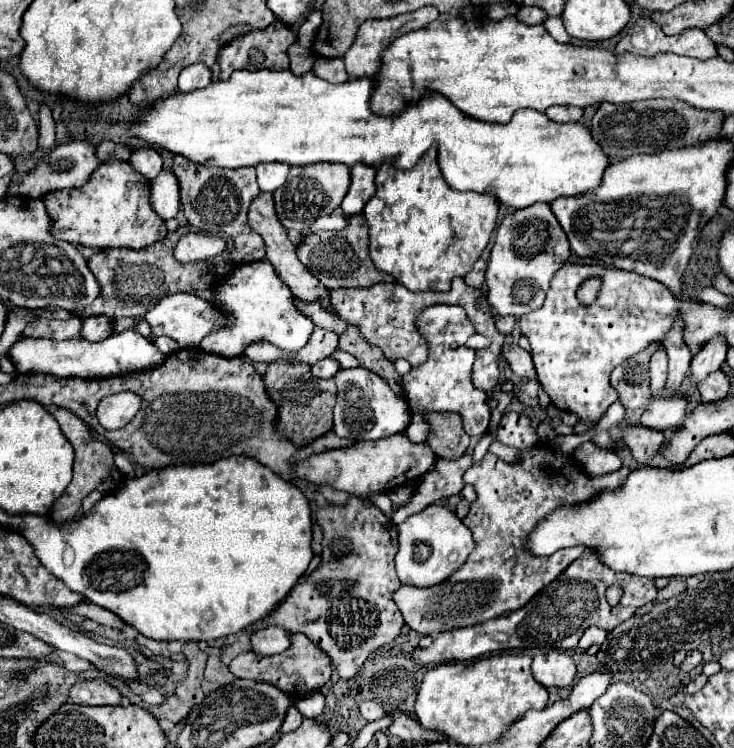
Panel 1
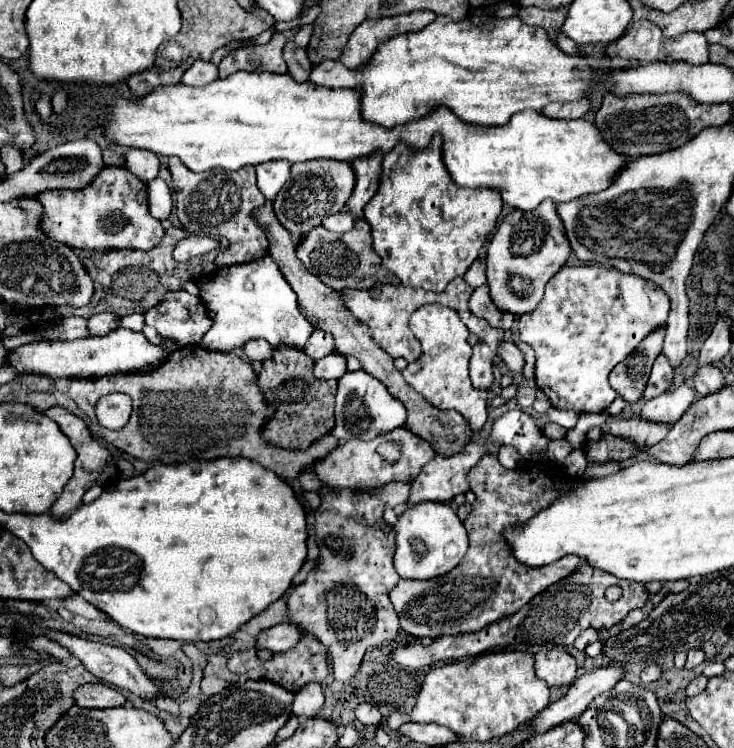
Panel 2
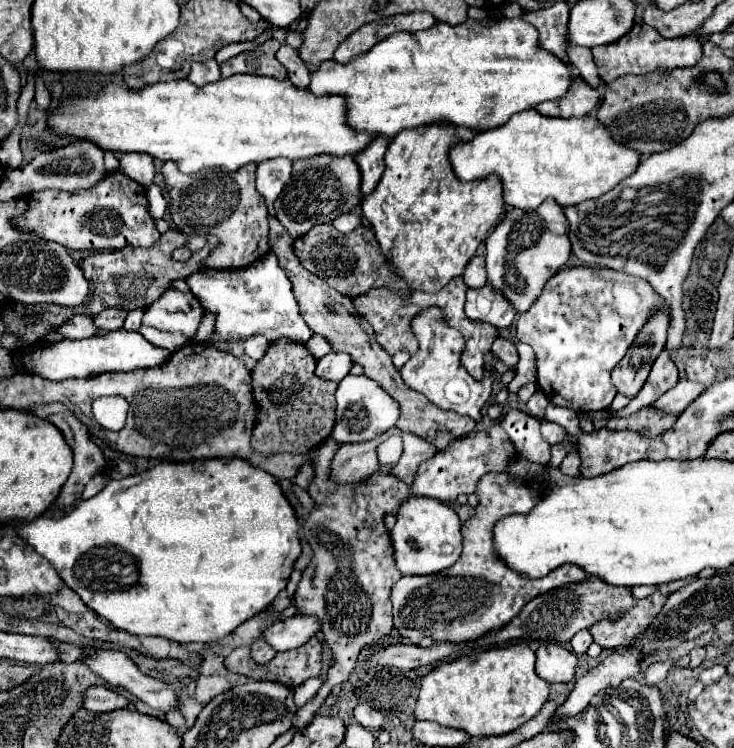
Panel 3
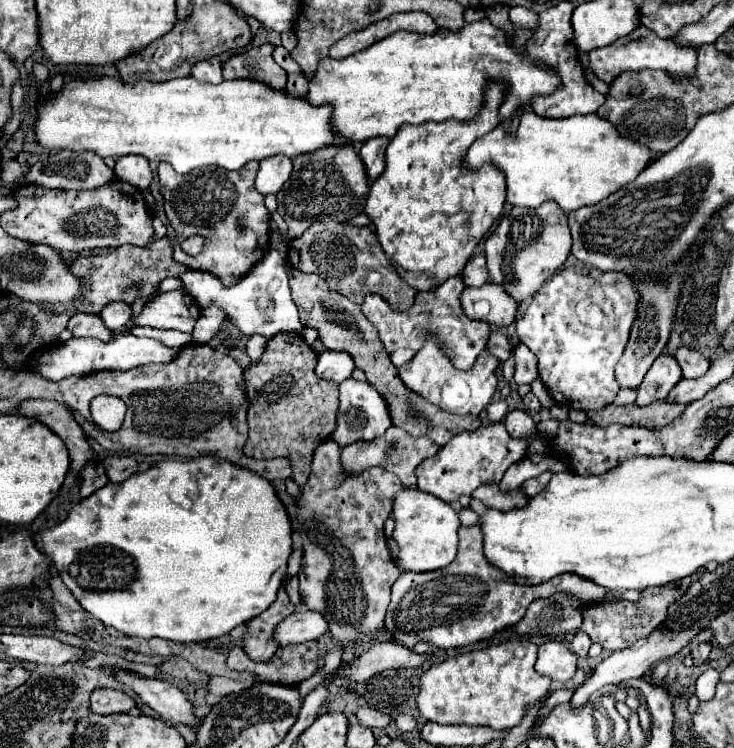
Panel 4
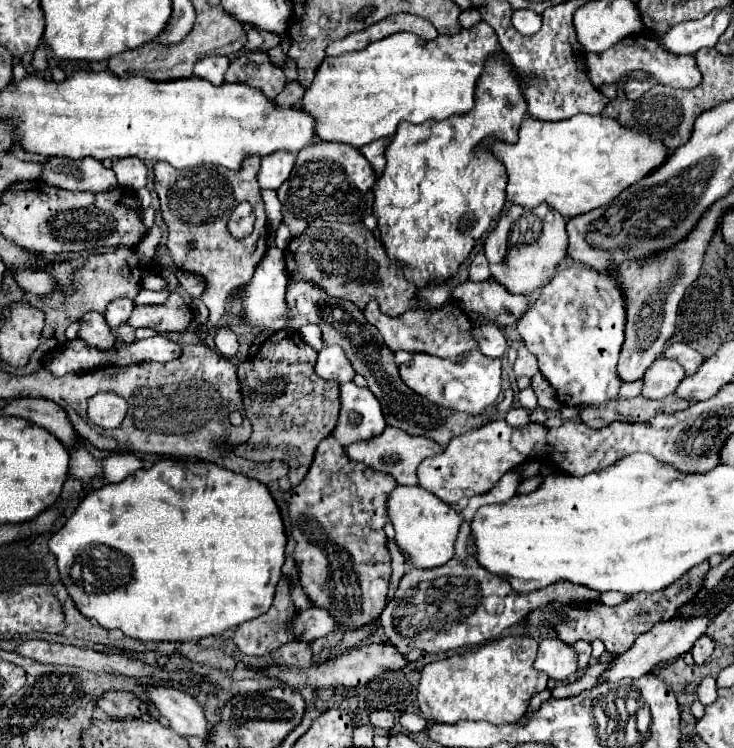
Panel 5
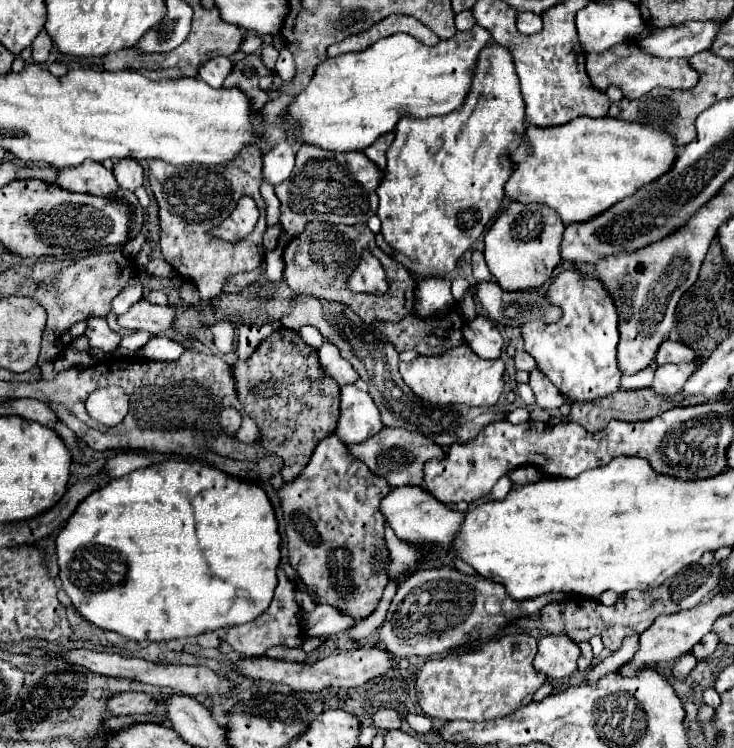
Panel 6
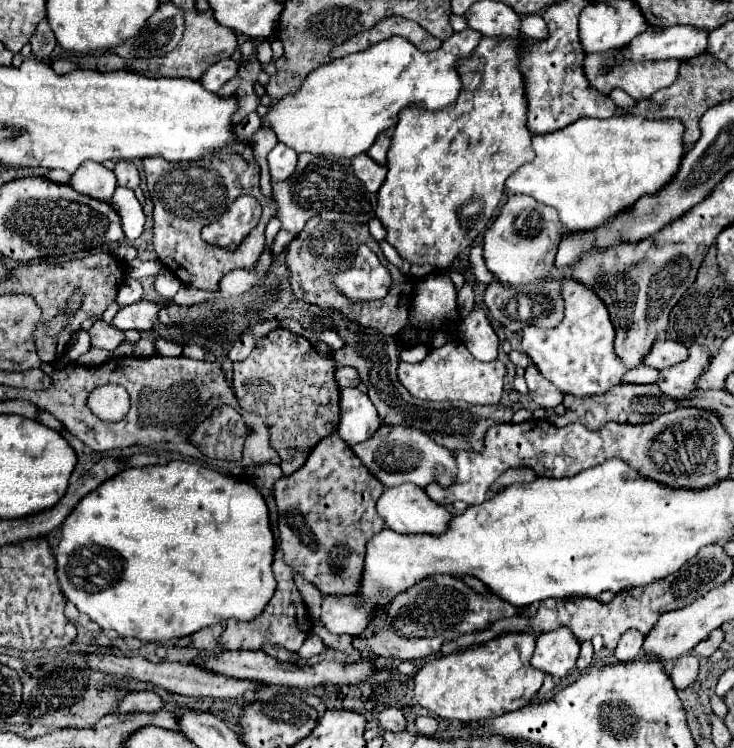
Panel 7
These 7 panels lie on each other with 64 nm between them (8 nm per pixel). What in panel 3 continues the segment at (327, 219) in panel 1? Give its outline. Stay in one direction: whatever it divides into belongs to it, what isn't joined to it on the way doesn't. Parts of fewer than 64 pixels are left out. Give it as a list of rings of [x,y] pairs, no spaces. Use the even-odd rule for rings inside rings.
[[[342,214],[342,216],[338,216],[338,220],[334,218],[332,220],[332,226],[338,230],[338,232],[352,232],[356,226],[360,226],[362,224],[362,220],[360,220],[360,216],[356,216],[356,214]]]

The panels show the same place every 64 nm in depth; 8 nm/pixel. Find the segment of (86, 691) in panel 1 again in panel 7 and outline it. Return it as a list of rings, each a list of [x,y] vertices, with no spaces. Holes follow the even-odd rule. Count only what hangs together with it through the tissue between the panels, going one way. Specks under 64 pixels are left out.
[[[130,692],[118,702],[118,712],[156,712],[162,708],[160,698],[154,692]]]

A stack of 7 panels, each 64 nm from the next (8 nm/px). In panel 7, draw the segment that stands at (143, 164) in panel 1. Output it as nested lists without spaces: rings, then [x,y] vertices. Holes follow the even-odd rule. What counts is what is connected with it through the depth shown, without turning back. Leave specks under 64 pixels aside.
[[[128,160],[116,162],[114,176],[118,180],[118,186],[124,186],[124,188],[130,188],[130,190],[136,190],[140,186],[140,172],[138,172],[134,162],[128,162]]]

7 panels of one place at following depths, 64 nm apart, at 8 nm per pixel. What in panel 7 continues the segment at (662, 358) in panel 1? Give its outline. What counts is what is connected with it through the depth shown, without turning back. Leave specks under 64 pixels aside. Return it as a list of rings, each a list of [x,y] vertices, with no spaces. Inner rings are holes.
[[[698,344],[690,346],[688,360],[684,360],[684,362],[680,362],[676,366],[660,370],[660,374],[658,374],[658,386],[660,386],[660,390],[666,396],[676,398],[676,400],[688,398],[692,394],[696,378],[708,366],[708,358],[710,358],[708,348],[698,346]]]

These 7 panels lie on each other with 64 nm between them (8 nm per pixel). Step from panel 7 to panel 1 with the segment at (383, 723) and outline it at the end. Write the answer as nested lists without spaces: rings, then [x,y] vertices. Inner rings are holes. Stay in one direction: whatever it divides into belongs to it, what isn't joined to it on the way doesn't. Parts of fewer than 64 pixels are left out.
[[[366,700],[366,702],[360,704],[360,714],[362,714],[368,722],[372,722],[372,720],[382,718],[382,716],[384,716],[384,710],[382,710],[382,706],[376,704],[374,700]]]

